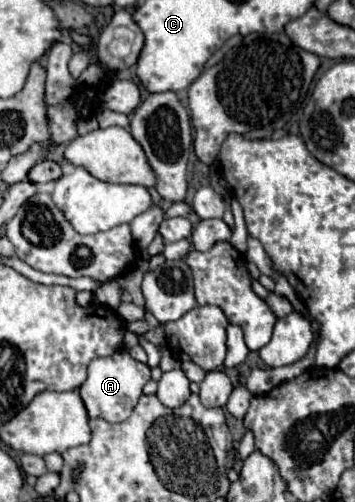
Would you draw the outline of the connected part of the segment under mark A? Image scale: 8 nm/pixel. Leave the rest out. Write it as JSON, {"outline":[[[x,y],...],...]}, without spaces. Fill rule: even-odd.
{"outline":[[[119,350],[113,356],[95,358],[89,364],[89,376],[85,384],[79,388],[79,394],[85,402],[89,418],[103,418],[107,422],[123,422],[131,416],[139,396],[143,394],[143,386],[149,380],[151,380],[149,366],[133,360],[127,350]]]}

